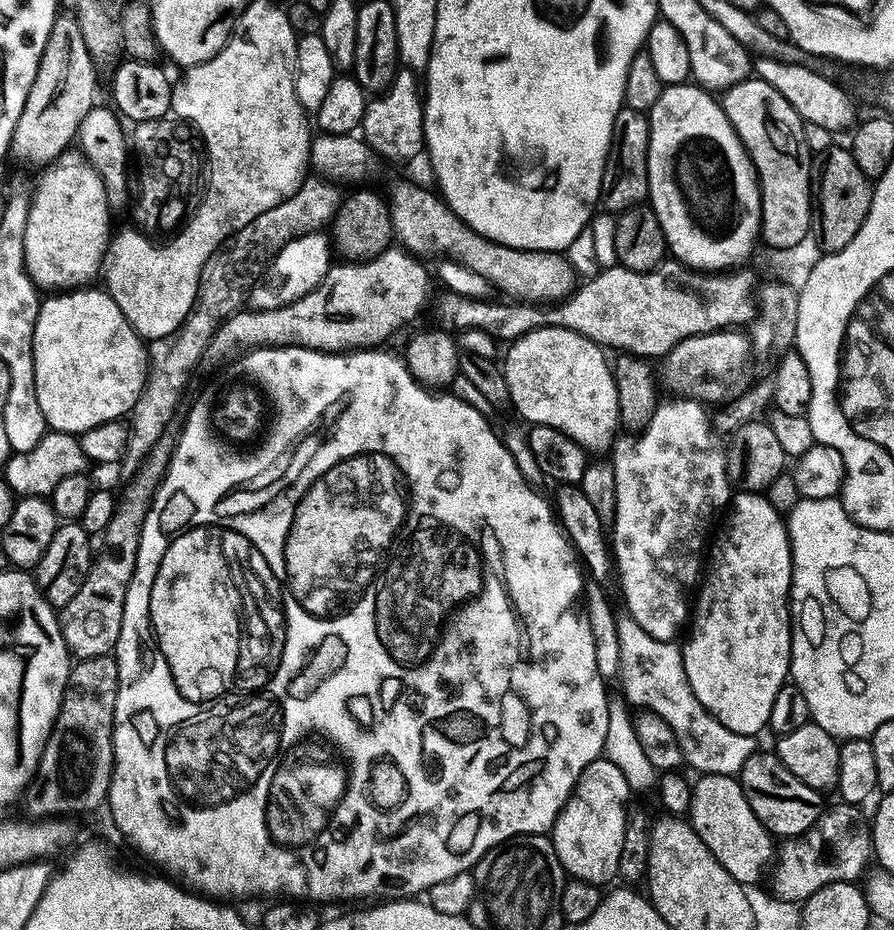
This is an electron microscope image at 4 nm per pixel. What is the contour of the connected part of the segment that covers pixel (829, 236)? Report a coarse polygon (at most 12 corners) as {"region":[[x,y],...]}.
{"region":[[847,147],[815,153],[811,235],[821,253],[854,242],[873,181]]}

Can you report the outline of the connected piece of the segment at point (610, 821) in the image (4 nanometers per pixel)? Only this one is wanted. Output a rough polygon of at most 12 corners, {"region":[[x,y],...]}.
{"region":[[601,758],[582,770],[550,829],[571,879],[617,879],[627,780]]}

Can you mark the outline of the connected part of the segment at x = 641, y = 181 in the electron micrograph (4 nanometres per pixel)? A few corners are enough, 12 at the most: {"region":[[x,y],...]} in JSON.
{"region":[[647,112],[614,118],[602,174],[603,207],[648,200]]}

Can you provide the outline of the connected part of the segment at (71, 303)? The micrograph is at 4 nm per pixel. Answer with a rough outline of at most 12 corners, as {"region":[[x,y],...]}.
{"region":[[103,287],[41,299],[34,390],[54,432],[127,417],[145,341]]}

